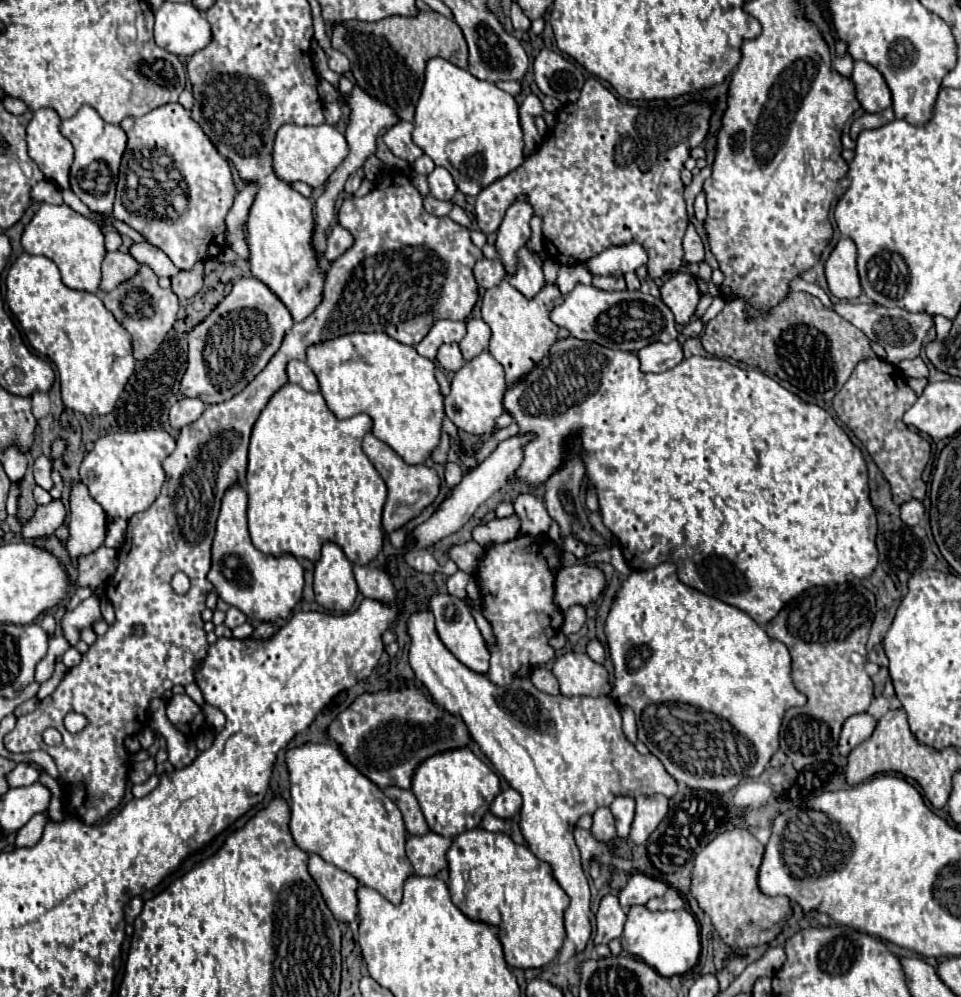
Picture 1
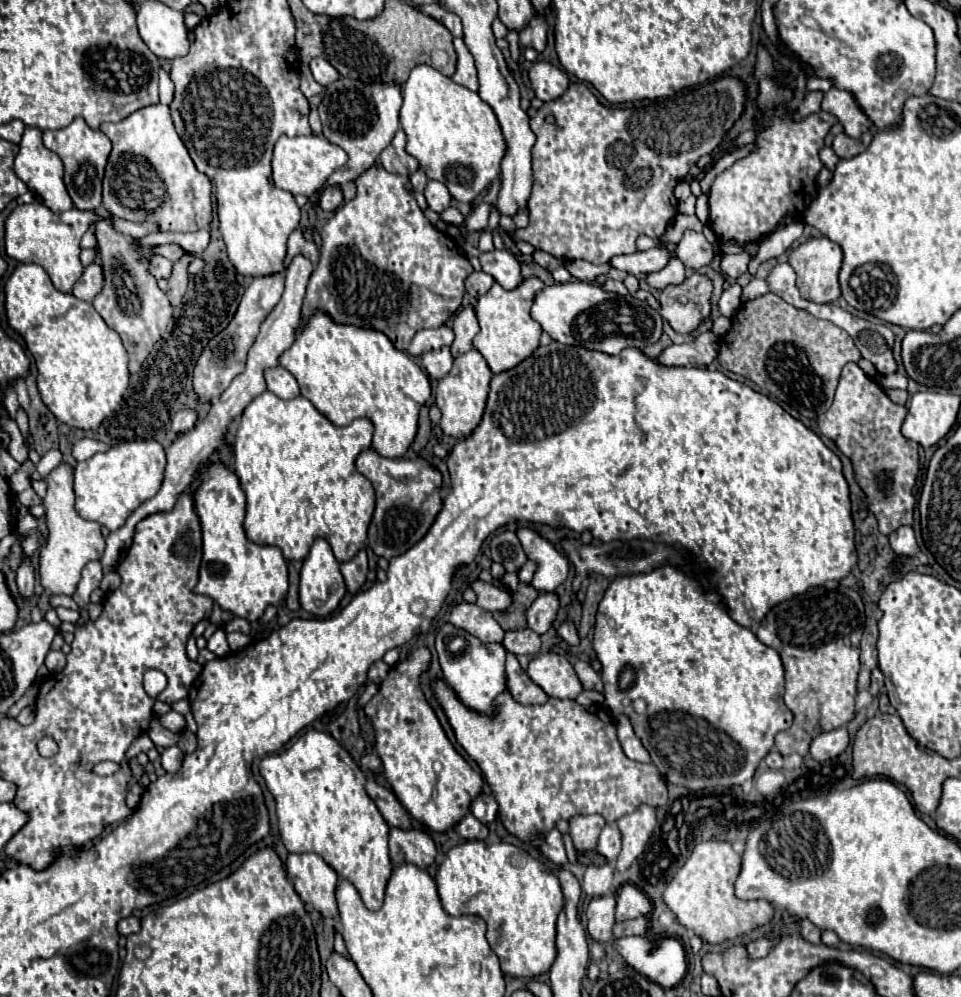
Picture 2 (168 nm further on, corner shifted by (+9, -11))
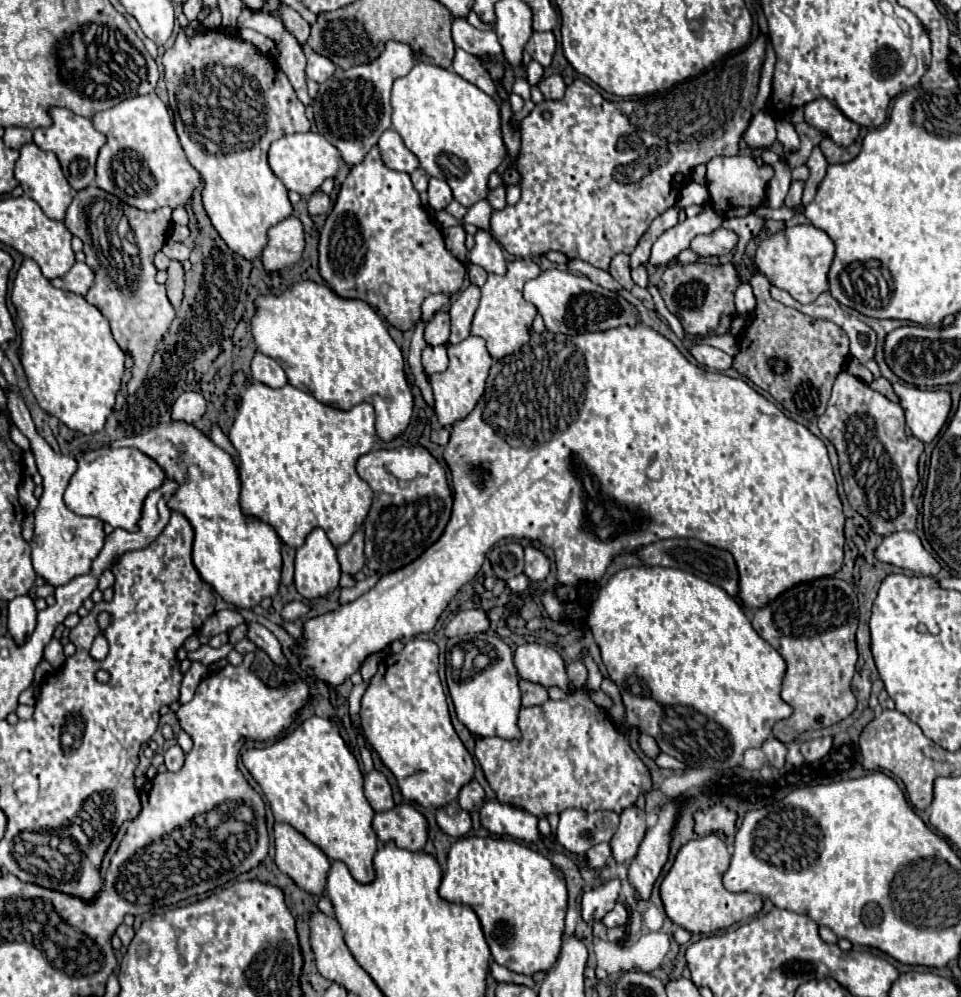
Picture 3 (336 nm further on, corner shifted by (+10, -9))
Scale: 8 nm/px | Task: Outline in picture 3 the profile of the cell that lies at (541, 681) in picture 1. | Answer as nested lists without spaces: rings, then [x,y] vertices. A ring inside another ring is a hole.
[[[520,680],[520,690],[522,690],[522,706],[536,706],[536,704],[544,704],[548,700],[548,692],[540,684]]]

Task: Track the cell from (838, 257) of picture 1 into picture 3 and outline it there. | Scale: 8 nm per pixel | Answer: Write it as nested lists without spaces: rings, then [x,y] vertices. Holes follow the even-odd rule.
[[[796,224],[762,240],[754,262],[758,272],[764,274],[772,286],[786,290],[800,304],[808,304],[828,290],[828,268],[832,258],[834,244],[826,232],[820,232],[820,228],[812,224]]]

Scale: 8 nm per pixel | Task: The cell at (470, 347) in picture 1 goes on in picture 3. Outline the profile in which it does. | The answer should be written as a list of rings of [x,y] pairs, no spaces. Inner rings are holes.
[[[470,284],[466,290],[458,294],[458,298],[450,306],[450,316],[452,316],[452,332],[450,332],[450,344],[462,342],[464,338],[470,336],[470,326],[474,312],[480,302],[480,288]]]

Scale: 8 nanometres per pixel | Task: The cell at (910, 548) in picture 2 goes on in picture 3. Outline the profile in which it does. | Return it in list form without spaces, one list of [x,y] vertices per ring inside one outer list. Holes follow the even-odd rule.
[[[894,532],[892,536],[882,538],[882,544],[876,548],[876,558],[922,576],[936,576],[942,570],[932,554],[924,550],[918,534],[914,532]]]

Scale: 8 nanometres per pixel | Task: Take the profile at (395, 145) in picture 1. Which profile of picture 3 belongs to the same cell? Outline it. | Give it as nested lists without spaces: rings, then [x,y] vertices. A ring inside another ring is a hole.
[[[386,130],[380,140],[378,140],[382,160],[388,168],[398,170],[398,172],[408,172],[412,174],[414,168],[418,168],[418,158],[404,146],[400,134],[396,130]]]

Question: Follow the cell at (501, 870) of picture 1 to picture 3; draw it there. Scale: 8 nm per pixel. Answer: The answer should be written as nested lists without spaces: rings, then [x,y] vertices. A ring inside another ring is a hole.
[[[490,836],[460,838],[448,852],[448,866],[438,892],[448,902],[466,902],[468,906],[472,906],[472,910],[480,918],[484,938],[490,946],[494,962],[510,968],[512,972],[532,976],[536,972],[546,972],[558,960],[568,908],[566,880],[558,876],[550,860],[540,852],[512,840],[498,840]]]

